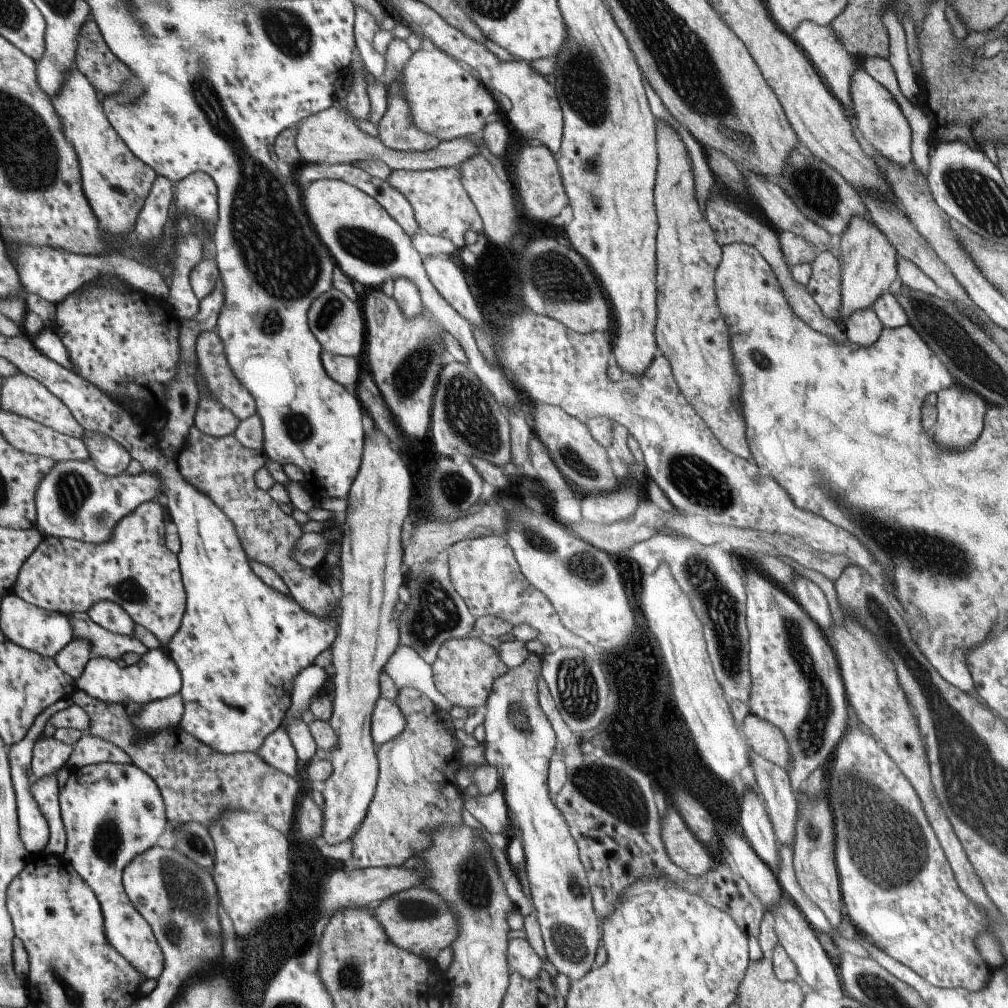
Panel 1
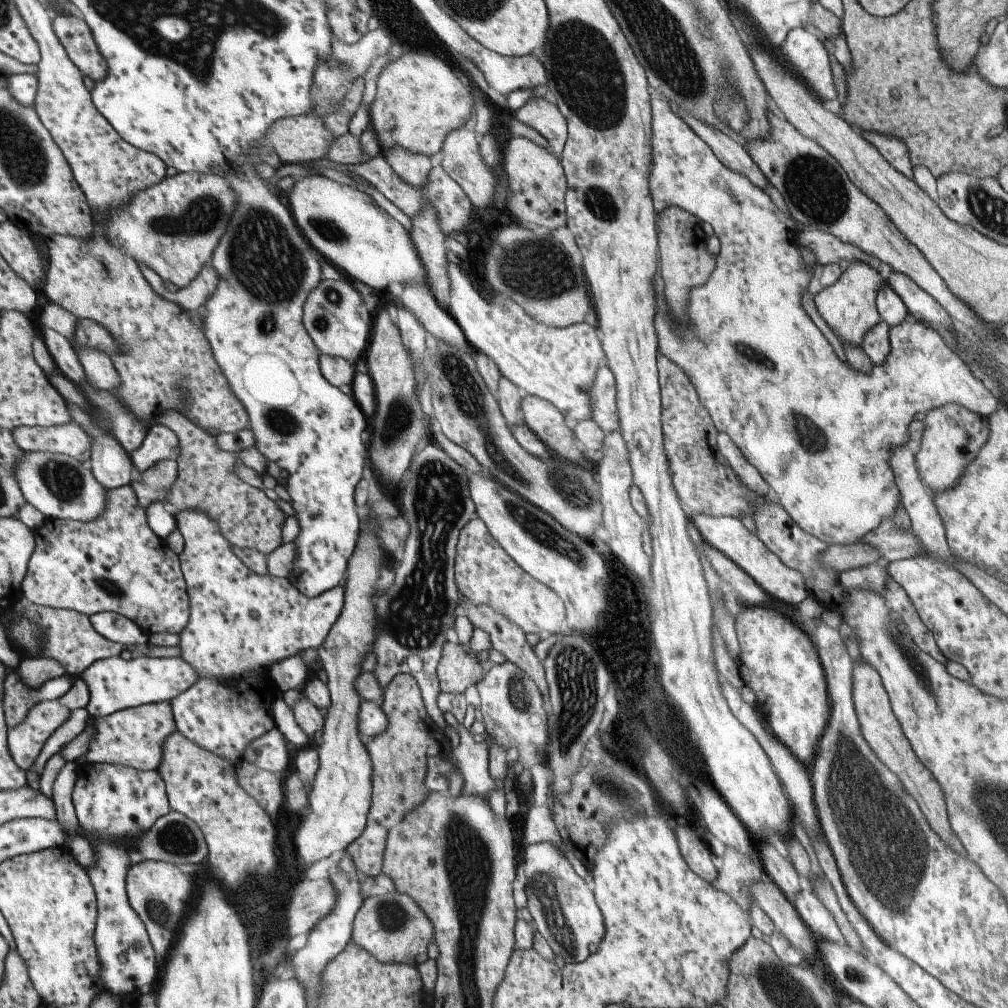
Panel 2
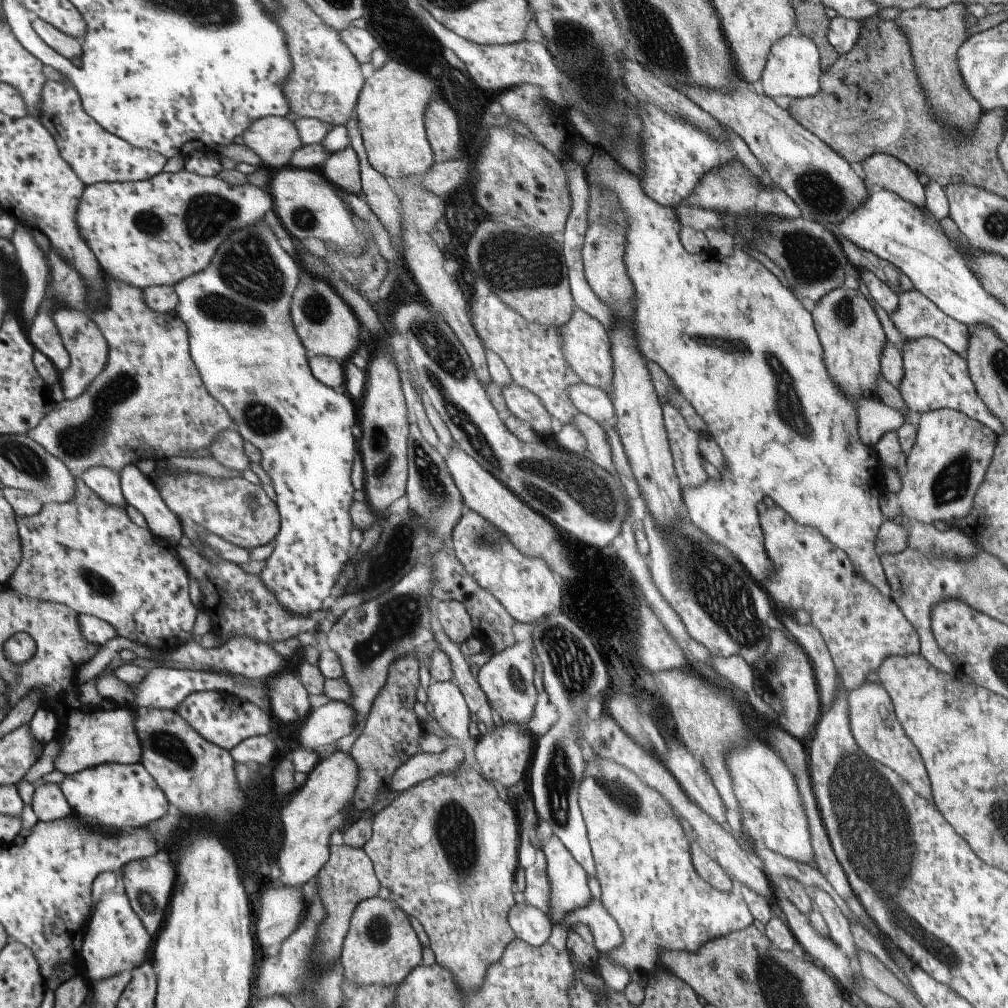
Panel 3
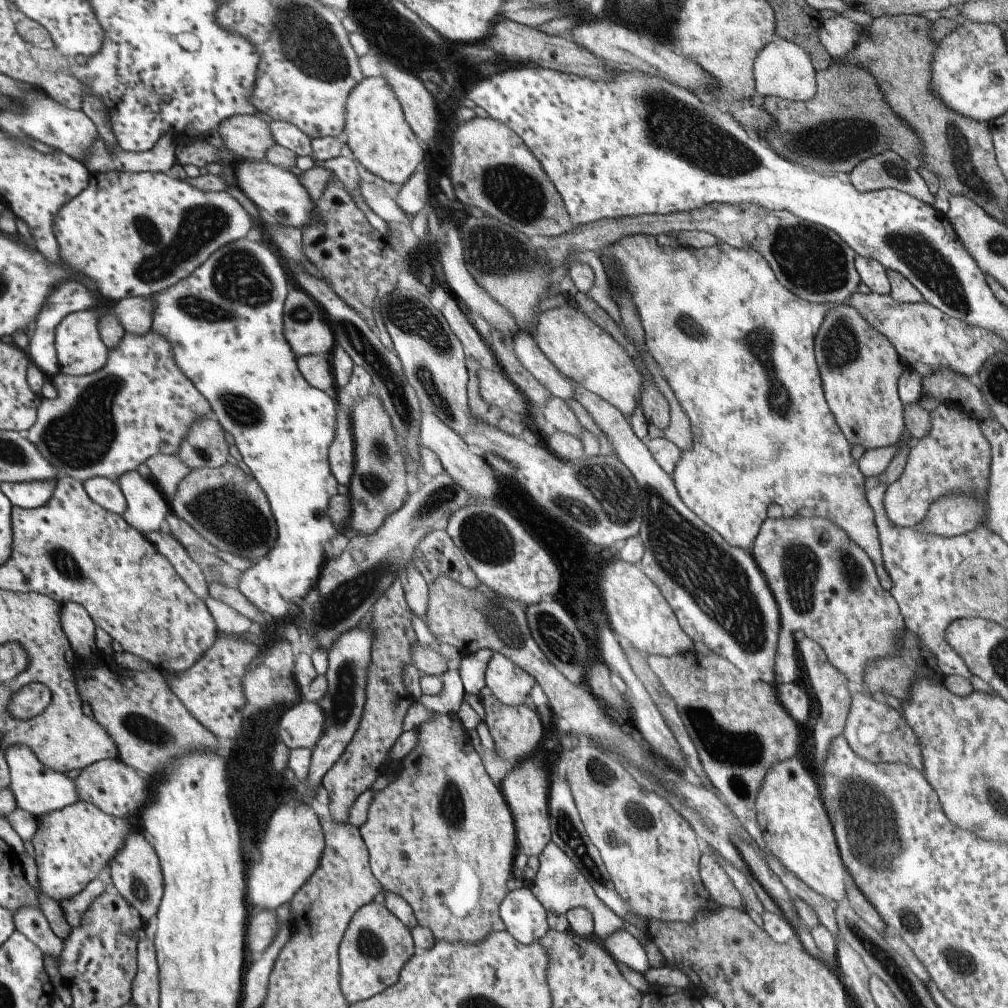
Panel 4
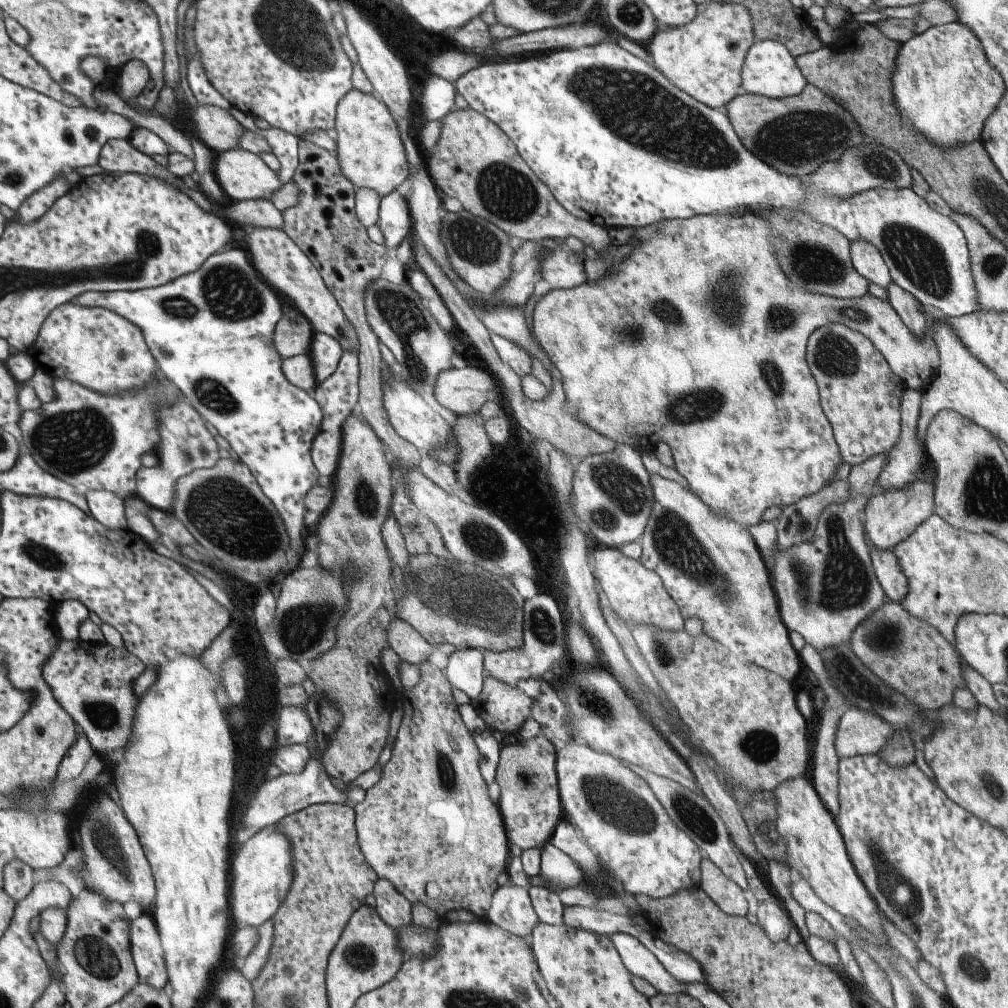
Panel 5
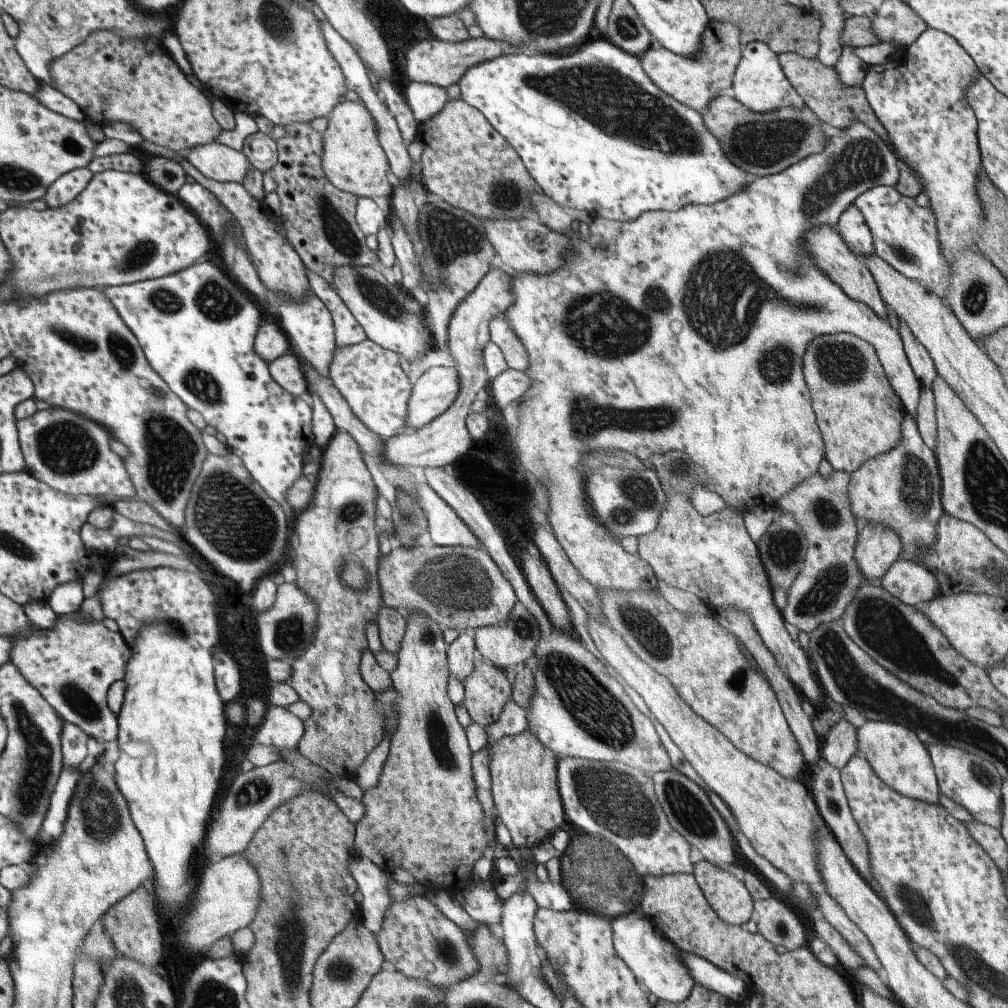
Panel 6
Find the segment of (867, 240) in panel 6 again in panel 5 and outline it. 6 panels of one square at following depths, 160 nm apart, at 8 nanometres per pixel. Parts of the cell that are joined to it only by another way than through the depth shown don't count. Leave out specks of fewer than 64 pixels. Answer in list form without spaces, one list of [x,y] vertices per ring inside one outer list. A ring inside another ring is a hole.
[[[865,241],[849,242],[850,261],[857,274],[860,274],[866,281],[886,289],[892,279],[879,251]]]

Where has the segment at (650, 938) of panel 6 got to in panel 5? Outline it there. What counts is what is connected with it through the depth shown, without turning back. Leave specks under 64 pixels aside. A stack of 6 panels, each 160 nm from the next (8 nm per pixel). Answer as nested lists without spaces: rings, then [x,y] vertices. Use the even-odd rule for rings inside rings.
[[[613,933],[609,937],[630,974],[642,978],[662,995],[683,992],[683,984],[678,983],[635,937],[627,933]]]

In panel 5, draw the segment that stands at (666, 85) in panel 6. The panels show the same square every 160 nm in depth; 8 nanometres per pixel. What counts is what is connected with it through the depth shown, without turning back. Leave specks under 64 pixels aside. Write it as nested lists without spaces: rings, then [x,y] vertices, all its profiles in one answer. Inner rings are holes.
[[[707,1],[695,7],[692,21],[657,30],[645,46],[655,62],[658,71],[667,77],[679,90],[690,97],[713,108],[725,106],[732,98],[746,93],[741,86],[740,70],[747,49],[758,39],[754,35],[752,12],[742,4],[731,2]]]

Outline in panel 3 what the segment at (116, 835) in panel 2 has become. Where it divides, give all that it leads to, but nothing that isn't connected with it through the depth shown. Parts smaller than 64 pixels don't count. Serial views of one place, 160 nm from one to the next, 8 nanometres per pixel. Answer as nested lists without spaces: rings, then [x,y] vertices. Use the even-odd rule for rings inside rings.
[[[104,763],[67,775],[61,786],[74,814],[95,818],[108,826],[145,828],[173,811],[168,796],[141,763]]]

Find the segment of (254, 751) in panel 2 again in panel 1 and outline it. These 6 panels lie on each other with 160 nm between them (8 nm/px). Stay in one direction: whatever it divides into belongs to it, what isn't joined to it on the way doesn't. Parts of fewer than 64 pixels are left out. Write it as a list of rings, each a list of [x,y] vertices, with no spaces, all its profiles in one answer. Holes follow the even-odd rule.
[[[285,725],[267,738],[257,754],[289,776],[293,777],[298,773],[300,756]]]

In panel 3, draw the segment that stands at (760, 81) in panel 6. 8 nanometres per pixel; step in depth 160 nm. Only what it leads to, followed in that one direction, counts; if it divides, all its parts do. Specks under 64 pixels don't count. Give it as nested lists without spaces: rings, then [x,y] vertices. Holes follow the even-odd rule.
[[[786,35],[777,40],[767,54],[767,60],[763,66],[760,79],[763,86],[763,94],[769,98],[773,96],[790,96],[795,99],[812,97],[819,92],[819,76],[821,75],[819,64],[819,51],[813,42],[801,35]]]

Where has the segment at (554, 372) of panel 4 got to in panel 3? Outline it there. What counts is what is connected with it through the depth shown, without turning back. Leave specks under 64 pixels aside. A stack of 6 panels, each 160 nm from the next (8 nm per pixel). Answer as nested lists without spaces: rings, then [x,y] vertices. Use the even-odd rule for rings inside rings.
[[[580,382],[568,389],[568,395],[570,403],[580,414],[602,425],[612,423],[614,419],[612,401],[599,387]]]

